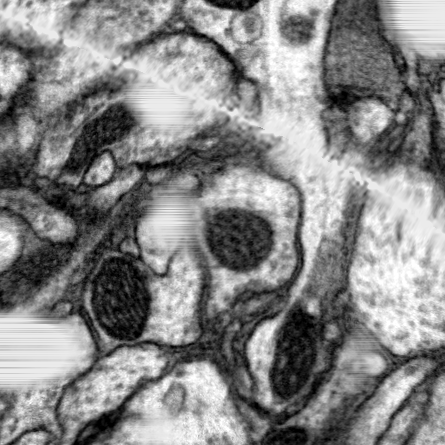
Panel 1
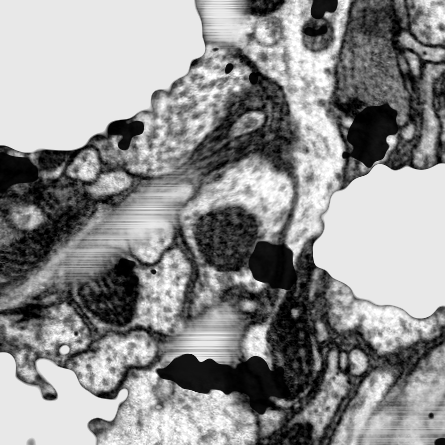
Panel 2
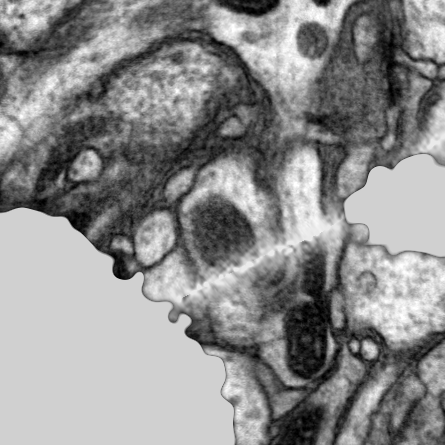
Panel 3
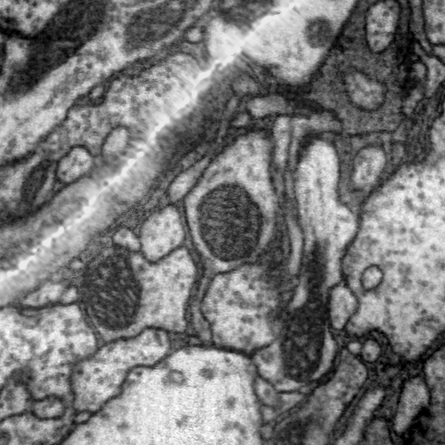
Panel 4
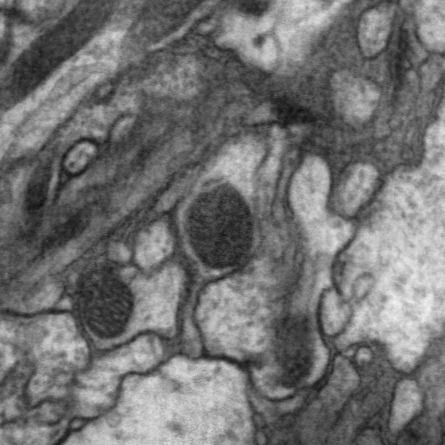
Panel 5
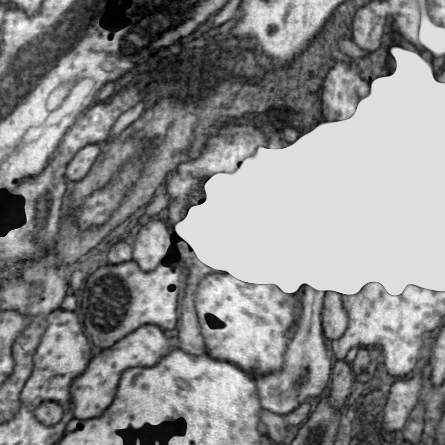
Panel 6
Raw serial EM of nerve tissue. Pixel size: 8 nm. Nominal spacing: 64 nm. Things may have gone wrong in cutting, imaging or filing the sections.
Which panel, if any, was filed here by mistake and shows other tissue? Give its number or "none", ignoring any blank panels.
none

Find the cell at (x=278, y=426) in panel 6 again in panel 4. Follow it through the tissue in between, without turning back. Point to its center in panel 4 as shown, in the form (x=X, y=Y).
(x=265, y=390)

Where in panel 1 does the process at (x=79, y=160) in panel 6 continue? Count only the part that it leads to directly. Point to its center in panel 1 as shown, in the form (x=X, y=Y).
(x=103, y=170)

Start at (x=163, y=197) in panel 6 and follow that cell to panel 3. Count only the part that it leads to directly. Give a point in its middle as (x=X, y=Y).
(x=178, y=185)

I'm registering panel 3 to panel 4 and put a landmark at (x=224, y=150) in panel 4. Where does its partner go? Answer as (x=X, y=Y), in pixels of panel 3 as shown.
(x=213, y=158)

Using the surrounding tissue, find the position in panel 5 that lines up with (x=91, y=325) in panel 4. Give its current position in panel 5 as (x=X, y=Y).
(x=84, y=333)

